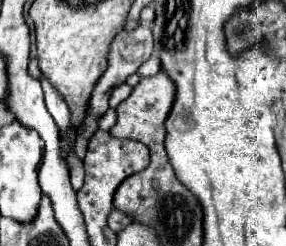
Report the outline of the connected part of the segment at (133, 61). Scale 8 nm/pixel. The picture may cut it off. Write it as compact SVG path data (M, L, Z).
M139 25L139 27L133 29L133 31L121 31L121 33L113 39L113 43L111 43L111 53L109 53L109 65L107 65L105 73L101 75L101 79L97 81L97 85L95 85L95 89L93 89L93 93L91 93L91 101L89 101L91 111L89 111L89 115L85 117L87 129L77 137L77 143L75 143L75 153L77 153L81 159L83 159L85 151L87 151L87 141L89 141L89 137L97 131L97 117L107 111L107 101L109 101L111 91L113 91L117 85L125 83L125 79L127 79L129 75L133 75L133 73L139 69L139 65L145 63L145 61L151 57L151 53L153 53L153 35L151 35L151 29L145 29L143 25Z

